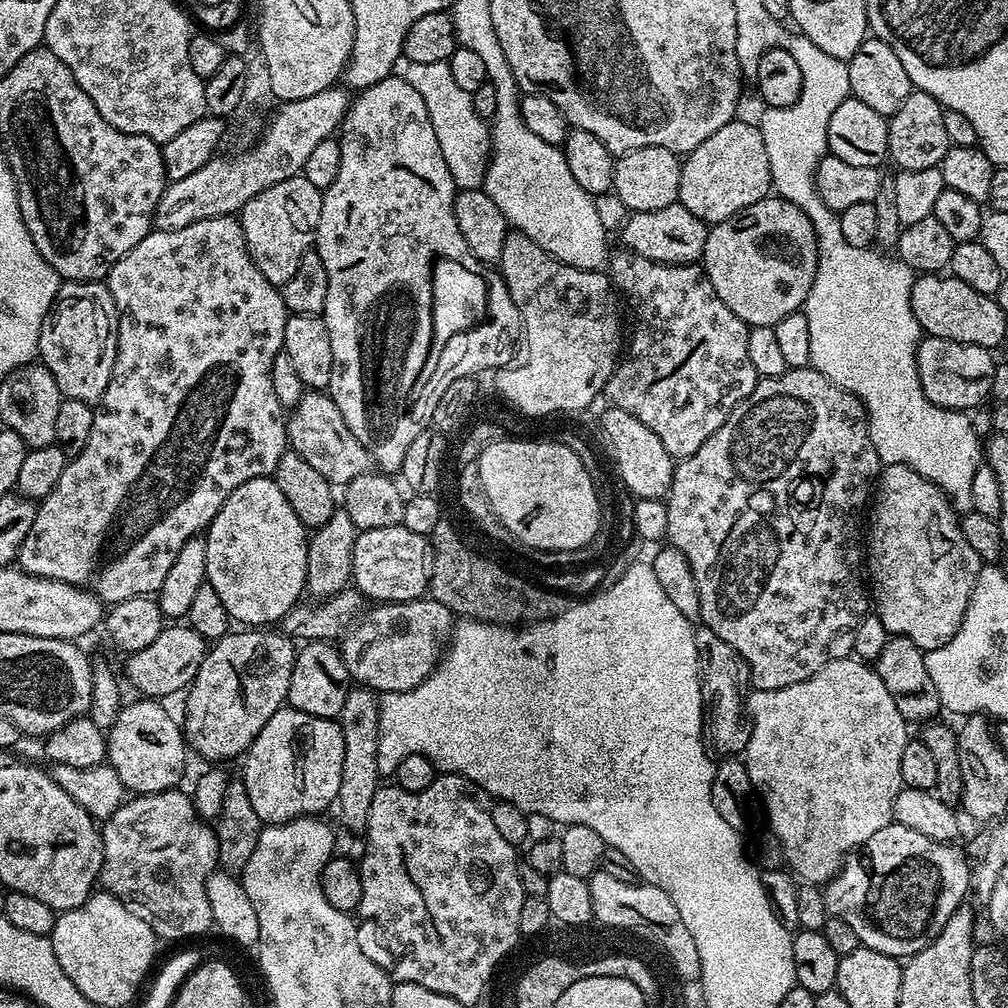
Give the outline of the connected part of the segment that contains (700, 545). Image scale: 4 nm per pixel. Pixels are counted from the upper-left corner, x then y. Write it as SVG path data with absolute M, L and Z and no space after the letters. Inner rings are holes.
M789 368L781 376L760 378L756 388L733 408L726 422L672 470L672 485L666 497L668 506L667 543L672 543L684 555L692 567L692 580L696 583L696 600L700 603L699 623L730 642L738 654L748 663L751 687L755 690L782 690L782 686L794 686L794 682L806 682L826 662L843 660L853 655L854 634L860 620L870 608L870 596L862 575L862 525L866 520L866 505L874 488L874 481L881 470L880 459L870 442L868 414L864 404L852 392L830 382L815 368Z

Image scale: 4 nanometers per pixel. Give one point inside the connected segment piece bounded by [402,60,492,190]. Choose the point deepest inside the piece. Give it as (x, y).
(464, 137)

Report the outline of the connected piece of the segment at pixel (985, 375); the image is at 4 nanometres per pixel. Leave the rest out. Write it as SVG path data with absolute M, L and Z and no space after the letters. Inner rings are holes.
M924 336L916 348L916 365L922 390L934 406L953 408L955 412L975 410L992 395L992 379L997 361L982 346L950 342L946 338Z

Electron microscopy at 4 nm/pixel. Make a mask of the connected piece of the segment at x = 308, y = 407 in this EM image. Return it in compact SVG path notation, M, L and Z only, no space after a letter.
M324 390L305 391L304 397L296 403L296 407L287 413L288 443L291 451L298 453L322 478L326 478L333 486L343 486L373 467L368 451L350 434L350 426L342 419L342 413Z

